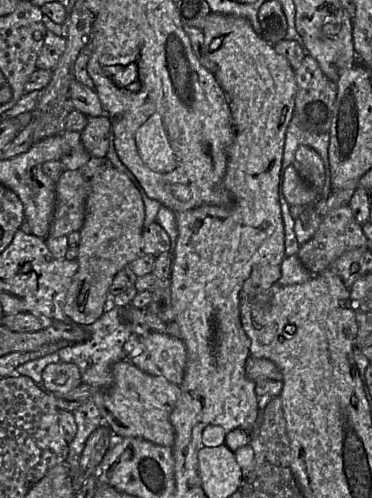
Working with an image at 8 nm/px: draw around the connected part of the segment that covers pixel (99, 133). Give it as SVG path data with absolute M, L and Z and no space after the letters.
M105 115L87 117L86 126L80 132L81 143L90 156L104 158L109 146L111 132L109 118Z

